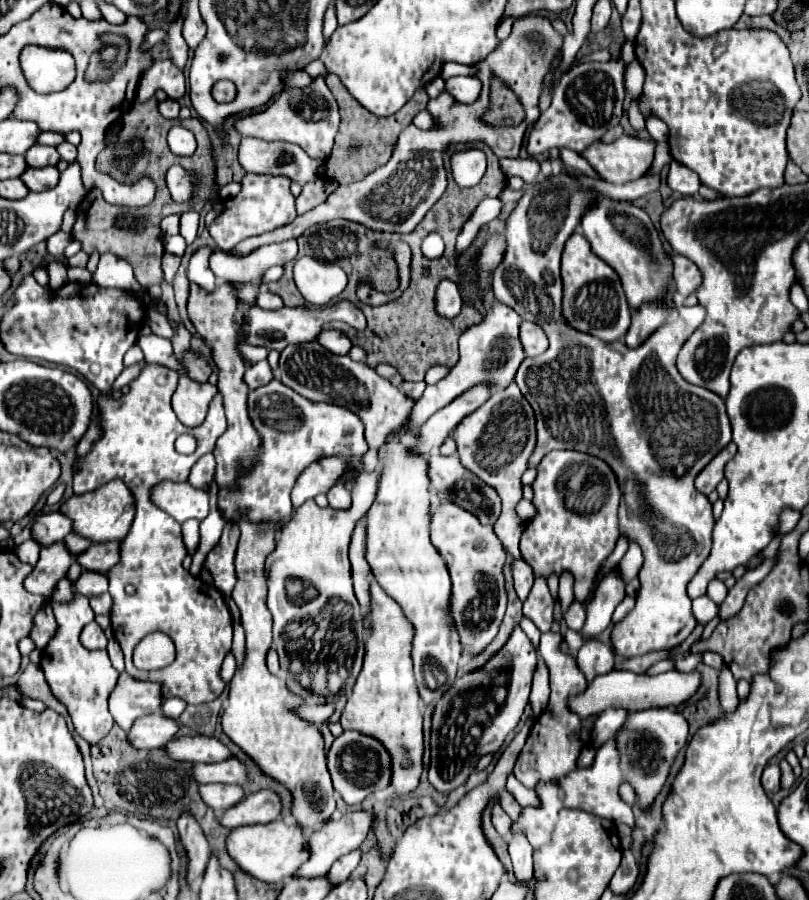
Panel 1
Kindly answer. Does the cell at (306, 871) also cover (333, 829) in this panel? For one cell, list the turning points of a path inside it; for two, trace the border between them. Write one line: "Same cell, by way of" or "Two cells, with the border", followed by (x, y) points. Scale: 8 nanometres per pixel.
Same cell, by way of (328, 851)

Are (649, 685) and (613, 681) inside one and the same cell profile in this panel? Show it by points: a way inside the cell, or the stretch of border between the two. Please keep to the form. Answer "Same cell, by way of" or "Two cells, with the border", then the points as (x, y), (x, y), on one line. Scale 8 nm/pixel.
Same cell, by way of (648, 686)

